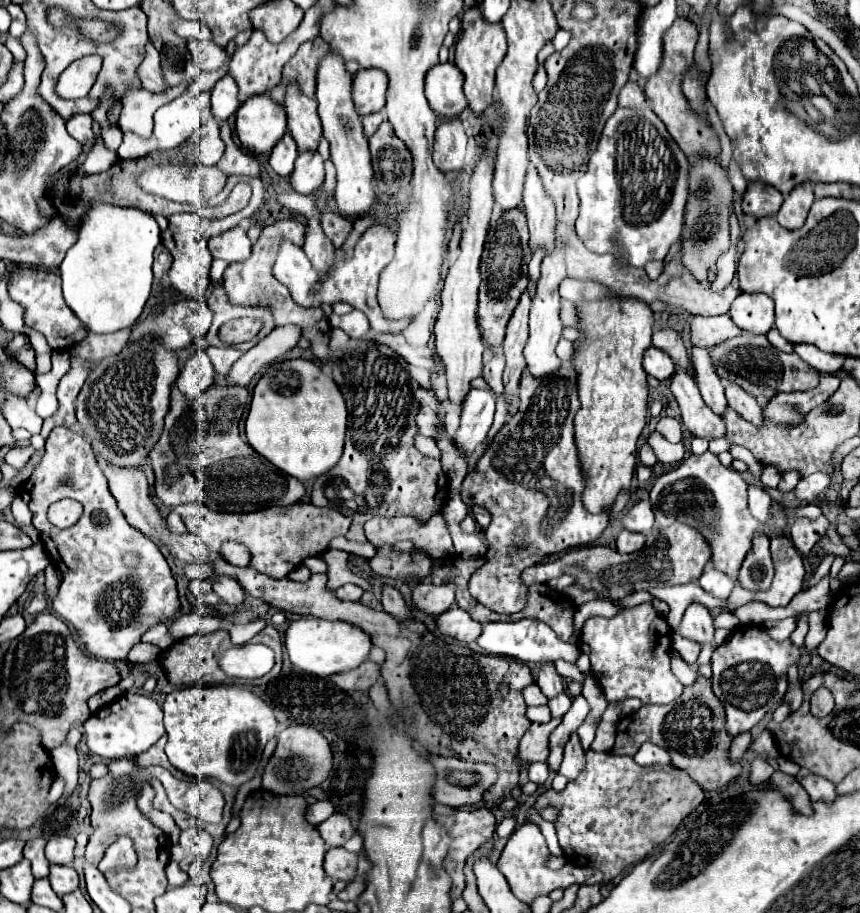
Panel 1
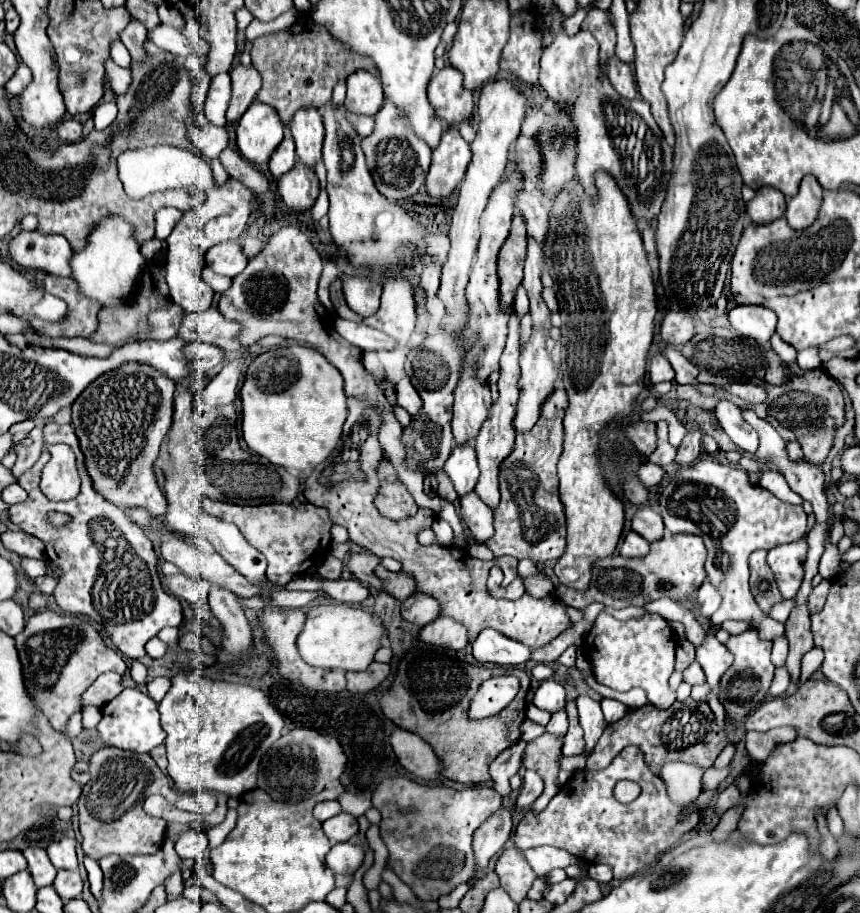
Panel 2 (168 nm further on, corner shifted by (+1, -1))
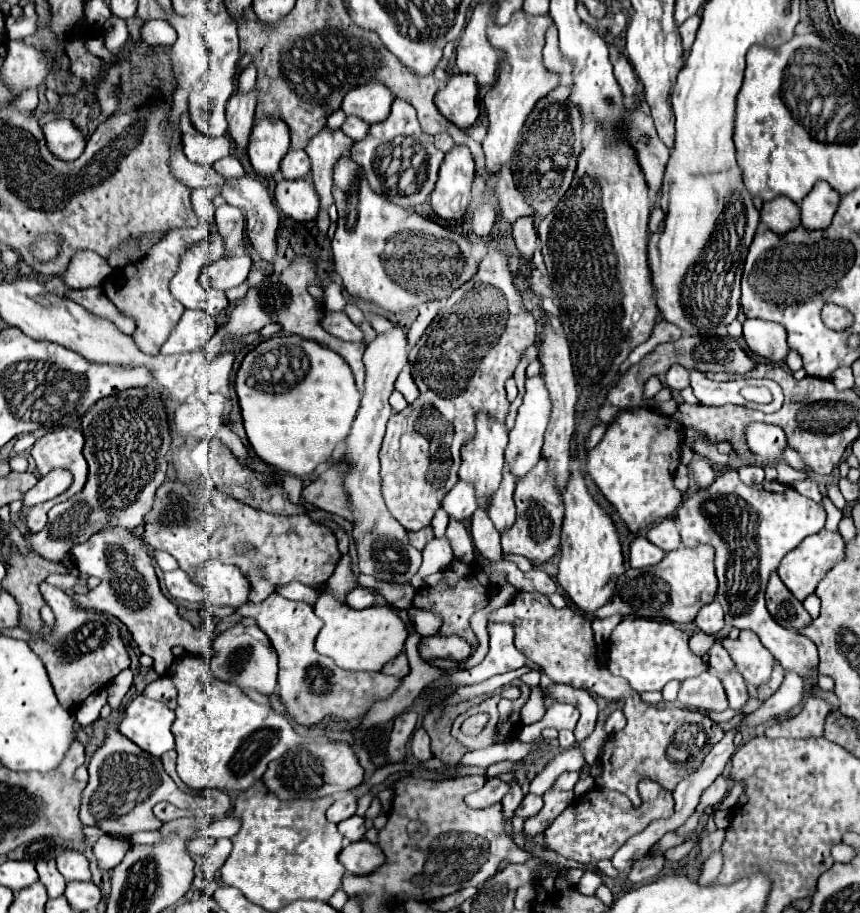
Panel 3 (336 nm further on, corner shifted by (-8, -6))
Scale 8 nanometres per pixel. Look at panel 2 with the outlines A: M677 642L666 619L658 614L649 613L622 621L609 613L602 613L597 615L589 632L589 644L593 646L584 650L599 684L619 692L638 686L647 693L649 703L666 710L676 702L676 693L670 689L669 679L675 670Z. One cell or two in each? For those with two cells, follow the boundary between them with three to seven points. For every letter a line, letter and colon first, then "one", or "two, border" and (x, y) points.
A: one

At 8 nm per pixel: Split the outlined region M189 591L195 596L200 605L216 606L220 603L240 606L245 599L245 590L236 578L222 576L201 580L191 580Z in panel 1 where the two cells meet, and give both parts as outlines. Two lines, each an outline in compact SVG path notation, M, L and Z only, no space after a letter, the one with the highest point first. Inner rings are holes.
M219 574L213 576L211 581L213 581L214 593L218 594L223 603L240 606L244 602L245 590L236 578Z
M211 578L191 580L189 591L195 596L200 605L216 606L222 603L222 599L213 591Z

